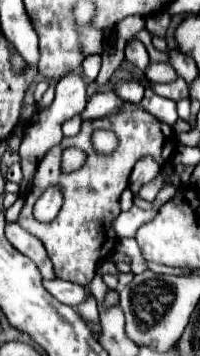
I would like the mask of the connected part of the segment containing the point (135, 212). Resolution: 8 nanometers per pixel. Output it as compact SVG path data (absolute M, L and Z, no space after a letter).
M131 207L127 213L121 213L115 221L113 221L113 229L117 231L119 237L135 237L137 229L145 223L149 223L153 217L157 215L155 209L143 211L139 207Z

